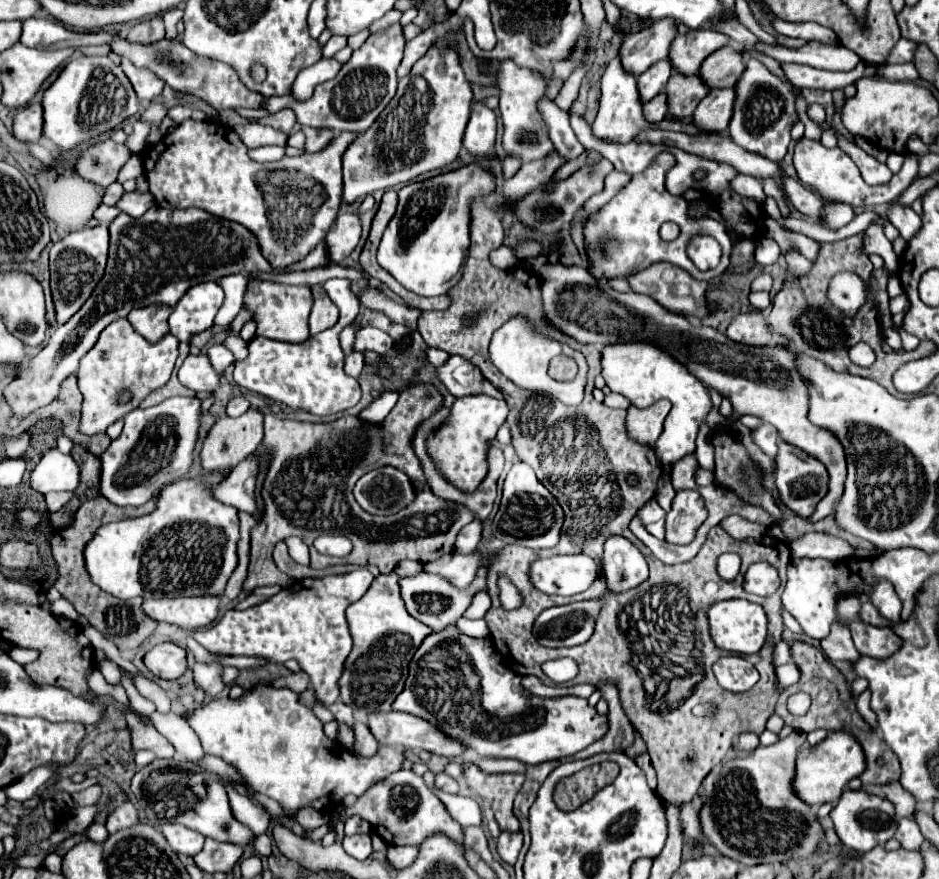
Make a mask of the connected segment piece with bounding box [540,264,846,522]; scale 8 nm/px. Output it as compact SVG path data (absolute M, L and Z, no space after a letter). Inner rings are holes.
M544 264L540 270L540 284L546 318L574 340L596 346L628 340L654 340L708 388L716 388L722 396L730 398L734 411L731 421L738 422L746 414L758 416L772 424L780 432L782 440L818 458L828 468L830 490L818 502L812 522L834 512L834 504L840 500L846 480L846 452L830 430L822 430L808 420L810 394L806 390L806 380L798 372L798 354L792 346L742 346L714 328L662 308L648 296L634 292L620 294L606 284L594 282L584 266Z

